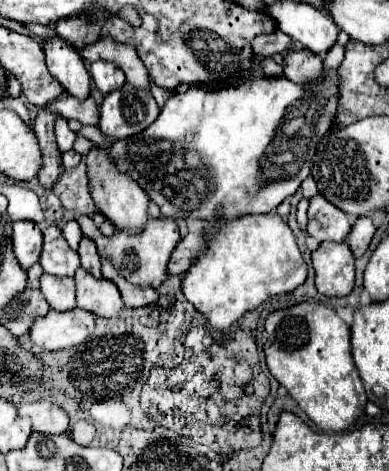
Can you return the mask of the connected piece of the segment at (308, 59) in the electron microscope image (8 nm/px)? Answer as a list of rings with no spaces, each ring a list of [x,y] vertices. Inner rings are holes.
[[[305,49],[289,51],[285,55],[283,73],[285,73],[285,77],[289,81],[293,81],[297,85],[315,83],[315,81],[319,81],[323,77],[321,57],[319,55],[311,55],[311,51],[305,51]]]

